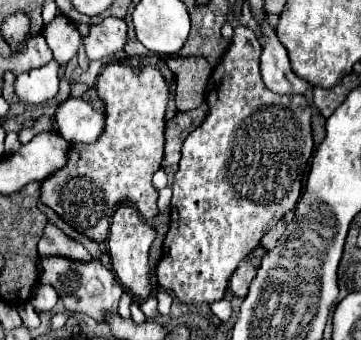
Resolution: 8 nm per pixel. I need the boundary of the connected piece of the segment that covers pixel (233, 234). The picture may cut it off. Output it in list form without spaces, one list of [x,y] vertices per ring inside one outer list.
[[[237,27],[235,29],[235,37],[233,43],[229,47],[229,51],[225,53],[225,57],[221,59],[221,63],[215,67],[211,79],[209,79],[209,87],[211,89],[205,95],[205,103],[209,105],[209,115],[203,121],[203,125],[199,129],[195,129],[193,133],[189,133],[189,137],[183,143],[183,157],[179,161],[179,171],[175,173],[173,179],[173,201],[171,201],[171,225],[169,225],[169,233],[163,241],[163,259],[159,263],[159,277],[157,283],[165,289],[169,289],[179,301],[183,303],[213,303],[223,299],[225,289],[229,285],[229,279],[233,275],[233,271],[237,269],[237,265],[241,263],[243,257],[247,257],[261,241],[261,237],[273,229],[273,225],[291,209],[295,209],[299,197],[301,197],[301,181],[307,169],[307,161],[313,153],[313,139],[311,139],[311,107],[309,101],[303,95],[277,95],[273,91],[269,91],[261,79],[261,71],[259,71],[259,57],[261,57],[261,45],[255,37],[255,33],[247,27]]]

